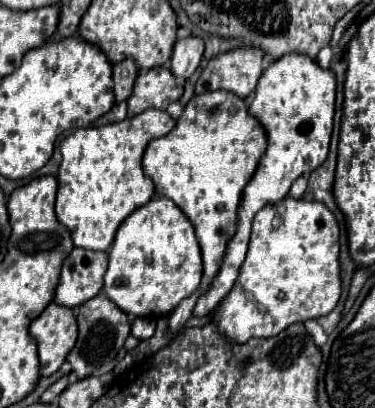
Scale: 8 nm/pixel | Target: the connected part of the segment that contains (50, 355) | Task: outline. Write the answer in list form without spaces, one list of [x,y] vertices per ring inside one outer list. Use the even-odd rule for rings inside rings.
[[[51,303],[35,321],[31,321],[29,333],[37,343],[41,377],[49,377],[61,367],[65,355],[77,341],[75,315],[71,309]]]

